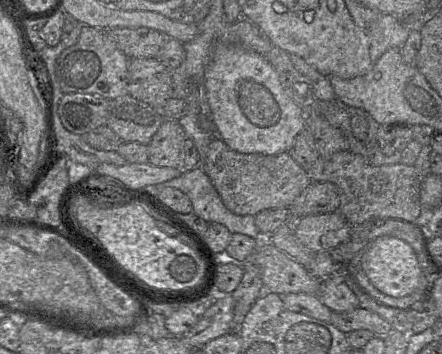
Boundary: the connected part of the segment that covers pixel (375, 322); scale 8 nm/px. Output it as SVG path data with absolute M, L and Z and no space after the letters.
M360 307L349 312L332 313L330 324L345 335L356 330L367 330L380 338L386 336L393 328L378 315Z

